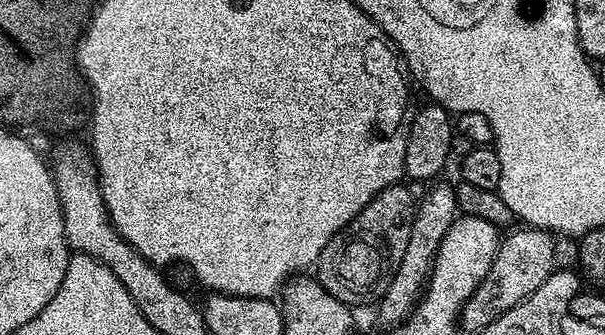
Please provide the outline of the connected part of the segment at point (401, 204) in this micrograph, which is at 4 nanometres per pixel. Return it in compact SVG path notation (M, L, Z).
M397 184L378 192L378 196L374 196L374 200L370 200L370 204L366 204L366 208L362 208L362 212L358 212L358 216L354 216L354 220L346 224L346 228L338 231L330 240L330 244L326 244L326 248L322 248L320 258L314 267L314 274L324 285L326 292L330 292L330 296L334 296L340 302L348 303L352 308L357 308L356 306L362 305L363 302L379 303L380 297L394 280L394 272L398 272L398 264L402 264L406 243L410 241L410 228L416 219L417 205L417 195L412 195L404 184Z

